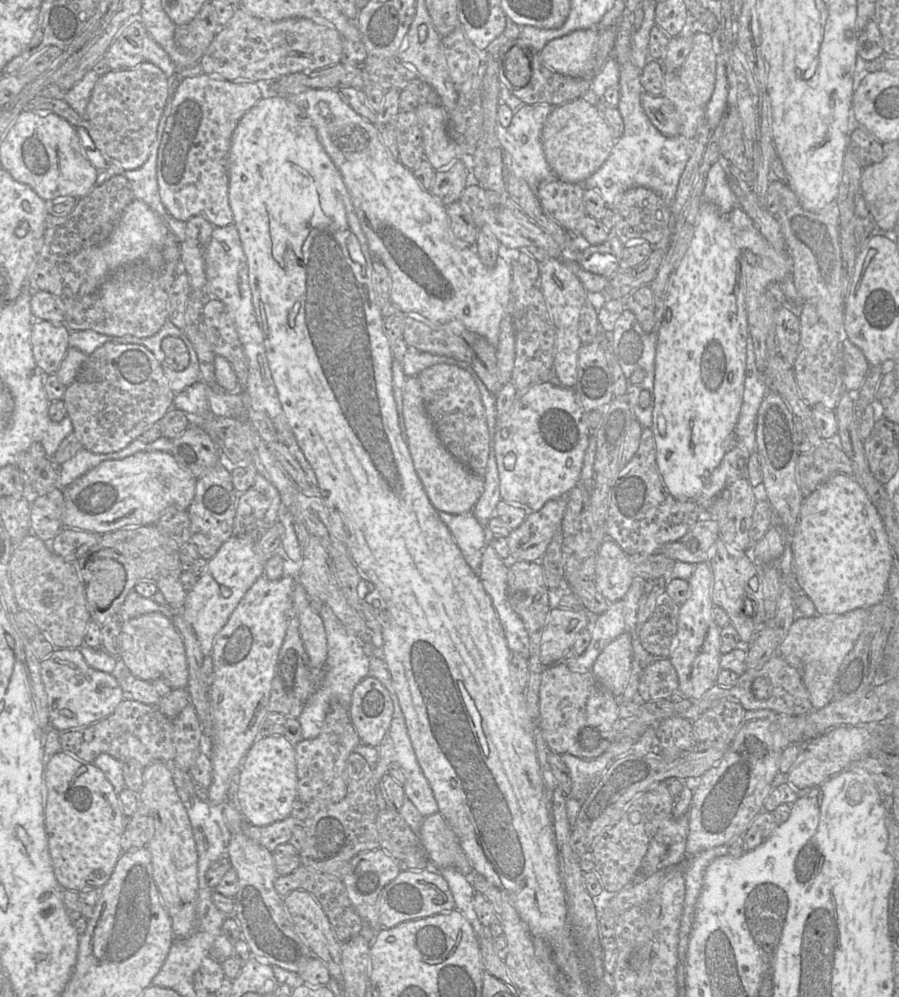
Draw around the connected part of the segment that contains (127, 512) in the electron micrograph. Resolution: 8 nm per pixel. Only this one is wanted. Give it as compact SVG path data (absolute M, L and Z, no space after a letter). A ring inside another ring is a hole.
M141 451L120 460L105 460L63 488L62 525L99 534L155 525L169 506L188 510L196 494L196 484L197 478L180 466L171 452Z

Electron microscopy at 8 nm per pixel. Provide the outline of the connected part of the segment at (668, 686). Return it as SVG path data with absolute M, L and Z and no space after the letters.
M668 657L656 659L642 671L638 694L641 702L669 699L679 687L678 675Z

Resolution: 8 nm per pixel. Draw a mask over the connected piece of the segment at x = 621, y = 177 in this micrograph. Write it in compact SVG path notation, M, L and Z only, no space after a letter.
M624 10L617 29L613 57L619 65L619 103L617 109L624 122L624 132L615 141L609 157L601 167L589 176L583 187L597 191L607 207L614 209L615 200L622 193L634 187L645 187L656 192L670 208L675 201L679 179L694 149L694 139L681 135L666 137L651 123L641 105L643 86L639 70L633 63L632 35L634 11Z

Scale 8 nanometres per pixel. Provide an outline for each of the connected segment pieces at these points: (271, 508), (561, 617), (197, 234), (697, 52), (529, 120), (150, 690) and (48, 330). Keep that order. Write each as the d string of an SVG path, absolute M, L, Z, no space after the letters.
M257 473L253 485L239 495L233 535L259 540L278 521L282 508L279 491Z
M552 608L546 619L541 638L540 662L548 667L572 648L578 634L587 628L592 616L585 610L571 611Z
M204 216L191 217L186 222L186 238L181 243L182 270L189 276L192 291L205 291L204 255L211 240L214 225Z
M691 33L692 48L677 71L688 97L705 107L712 96L716 81L716 54L709 34Z
M547 103L525 104L515 111L510 125L500 131L500 144L503 148L506 170L524 179L535 194L542 183L558 179L547 163L541 142L543 126L555 107Z
M118 658L111 675L117 680L125 700L134 700L146 705L158 705L160 696L149 681L136 678Z
M36 320L31 345L37 366L44 374L55 374L67 353L71 330L63 324Z

